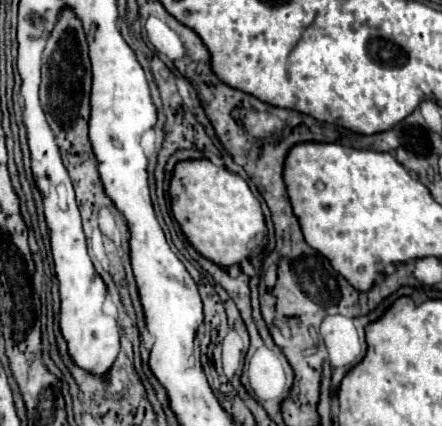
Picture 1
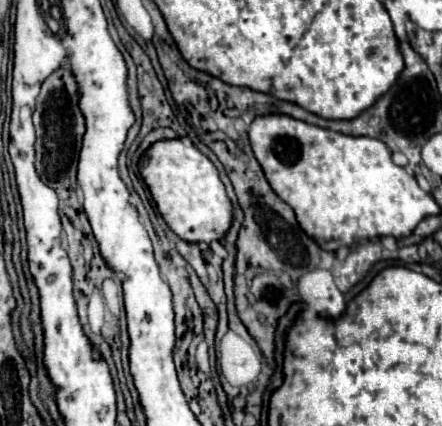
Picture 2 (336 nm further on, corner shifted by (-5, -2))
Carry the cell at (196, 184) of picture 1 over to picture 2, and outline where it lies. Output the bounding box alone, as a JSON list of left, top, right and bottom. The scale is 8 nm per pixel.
[139,139,232,243]

